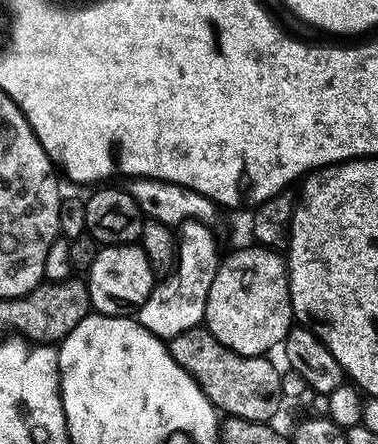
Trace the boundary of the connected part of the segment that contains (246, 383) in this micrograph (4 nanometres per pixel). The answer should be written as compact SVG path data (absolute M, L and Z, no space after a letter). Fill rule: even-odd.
M202 325L188 329L168 340L170 355L200 385L208 401L223 416L244 418L250 422L267 423L284 403L280 381L282 371L274 368L270 357L241 355L228 345L220 345L216 337Z

